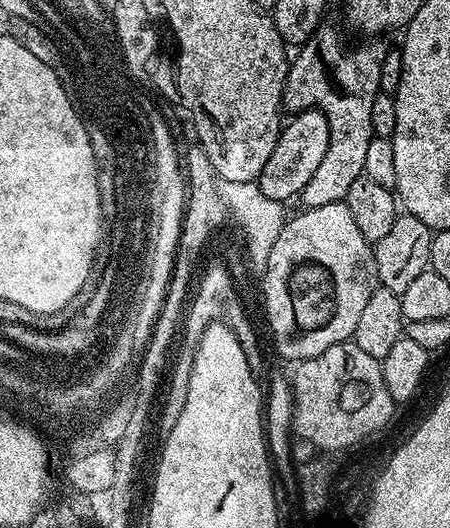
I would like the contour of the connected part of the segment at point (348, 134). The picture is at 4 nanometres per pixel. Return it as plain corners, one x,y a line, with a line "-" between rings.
315,35
293,54
282,92
282,108
286,111
319,109
328,121
328,151
320,167
316,167
308,187
300,195
307,209
324,207
324,203
345,201
352,183
364,174
364,158
368,143
374,138
372,103
380,89
380,67
388,50
382,39
366,39
355,49
345,49
338,41
325,41

